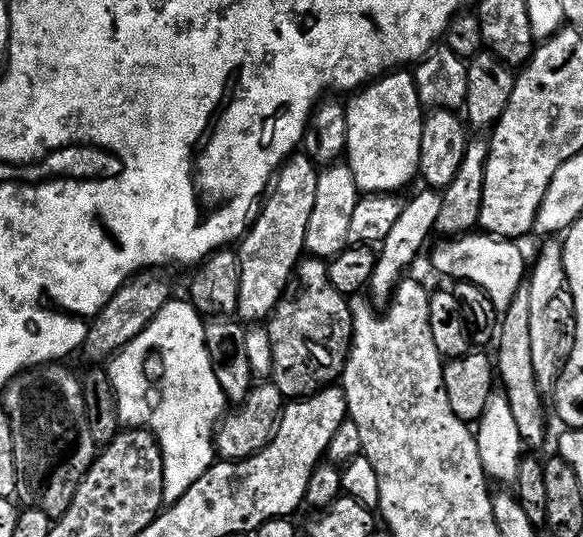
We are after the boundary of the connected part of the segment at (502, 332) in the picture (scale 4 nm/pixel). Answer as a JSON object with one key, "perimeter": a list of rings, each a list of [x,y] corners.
{"perimeter":[[[524,283],[521,288],[517,291],[517,295],[513,299],[513,303],[509,303],[507,309],[502,310],[501,320],[497,330],[497,346],[499,345],[499,357],[497,356],[497,377],[501,382],[502,392],[509,399],[509,407],[513,410],[513,419],[517,419],[517,431],[521,431],[521,439],[523,440],[524,446],[530,447],[531,445],[535,449],[539,449],[543,445],[543,440],[547,437],[547,409],[549,413],[549,405],[543,402],[543,397],[545,397],[544,390],[539,388],[537,383],[537,375],[533,375],[533,346],[531,345],[531,340],[529,336],[529,287],[527,283]]]}

